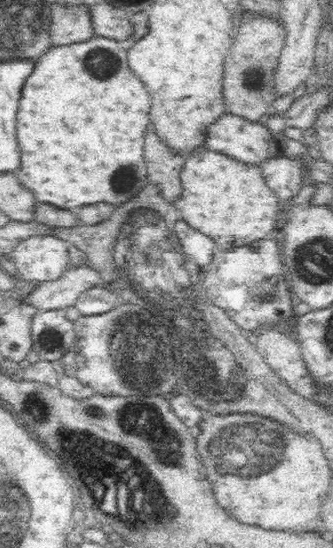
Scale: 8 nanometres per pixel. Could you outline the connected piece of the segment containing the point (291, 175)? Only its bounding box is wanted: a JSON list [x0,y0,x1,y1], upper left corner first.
[259,151,303,204]

